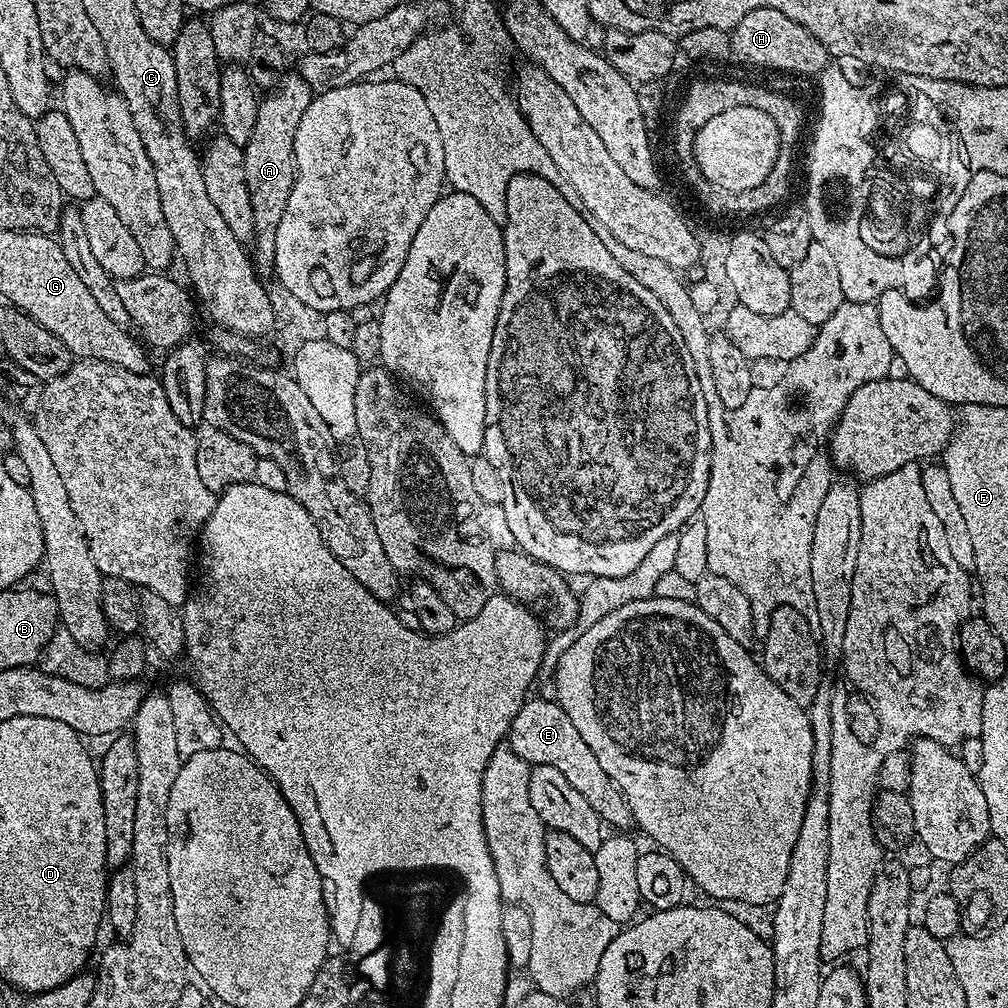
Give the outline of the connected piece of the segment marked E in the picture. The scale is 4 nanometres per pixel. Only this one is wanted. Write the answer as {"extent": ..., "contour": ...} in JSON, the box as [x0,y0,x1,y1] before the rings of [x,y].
{"extent":[507,699,634,830],"contour":[[[525,699],[518,714],[514,714],[514,722],[510,722],[508,727],[507,747],[512,748],[514,754],[518,754],[518,758],[530,766],[554,766],[554,770],[559,770],[566,782],[570,782],[570,786],[574,786],[574,790],[578,790],[578,794],[582,794],[582,798],[594,806],[605,825],[613,824],[616,827],[613,829],[616,830],[631,829],[634,824],[632,812],[620,793],[620,787],[613,782],[610,774],[606,774],[606,770],[602,770],[602,765],[598,763],[598,758],[594,758],[590,746],[586,746],[586,741],[582,739],[582,734],[578,734],[574,722],[570,722],[570,714],[566,714],[566,710],[562,710],[555,699],[532,699]]]}

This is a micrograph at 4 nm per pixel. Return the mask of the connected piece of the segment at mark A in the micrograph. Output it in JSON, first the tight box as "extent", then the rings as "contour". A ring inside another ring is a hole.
{"extent":[243,70,313,274],"contour":[[[292,70],[289,76],[281,75],[279,77],[281,88],[277,92],[272,92],[268,97],[261,99],[258,106],[258,118],[255,123],[254,132],[250,136],[250,140],[247,145],[243,147],[244,157],[246,158],[246,186],[250,190],[250,202],[254,206],[254,230],[256,231],[254,237],[254,245],[256,244],[256,249],[251,249],[250,256],[256,265],[256,271],[260,274],[265,274],[264,272],[271,273],[275,269],[276,263],[274,262],[274,242],[276,241],[276,231],[278,230],[278,222],[282,222],[282,214],[286,210],[286,198],[290,198],[290,190],[294,186],[294,178],[296,177],[296,159],[293,158],[294,154],[294,134],[298,134],[298,122],[302,122],[302,114],[306,114],[306,106],[310,106],[310,102],[313,98],[313,91],[309,84],[306,83],[304,79],[301,78],[299,71]]]}

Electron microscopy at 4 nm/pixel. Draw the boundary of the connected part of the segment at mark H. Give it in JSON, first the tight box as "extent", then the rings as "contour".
{"extent":[730,8,830,77],"contour":[[[773,8],[750,10],[750,14],[746,14],[746,18],[739,20],[730,29],[730,35],[732,37],[732,56],[740,59],[744,64],[753,64],[756,68],[773,68],[776,72],[797,72],[800,76],[813,75],[812,77],[815,77],[823,72],[830,63],[828,48],[822,46],[818,42],[818,38],[814,38],[814,34],[810,34],[810,30],[806,30],[806,26],[786,18],[786,14],[782,14],[782,10]]]}

